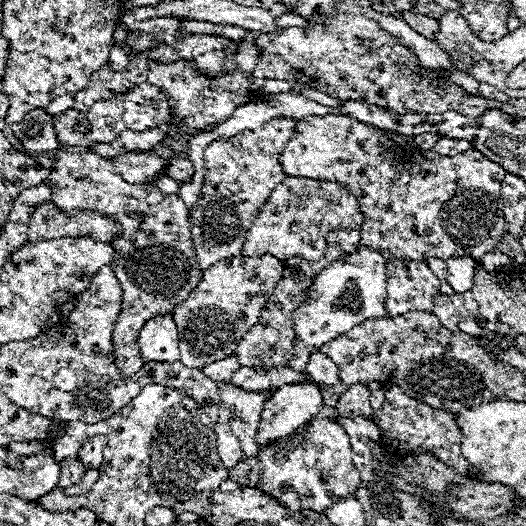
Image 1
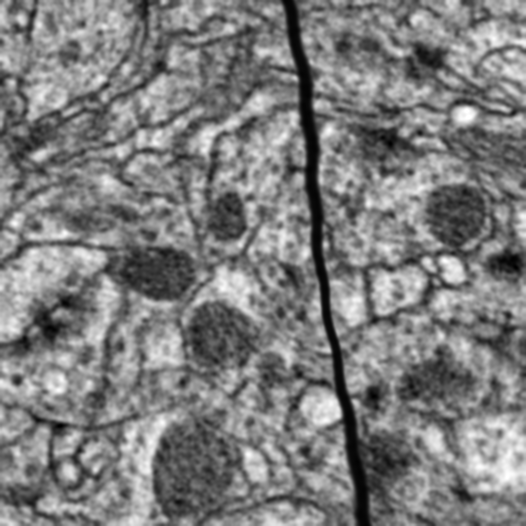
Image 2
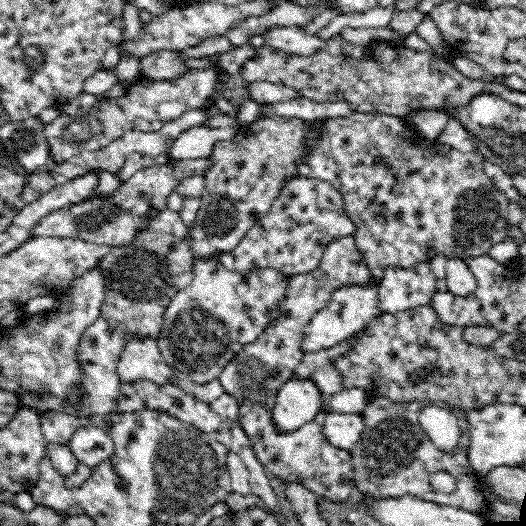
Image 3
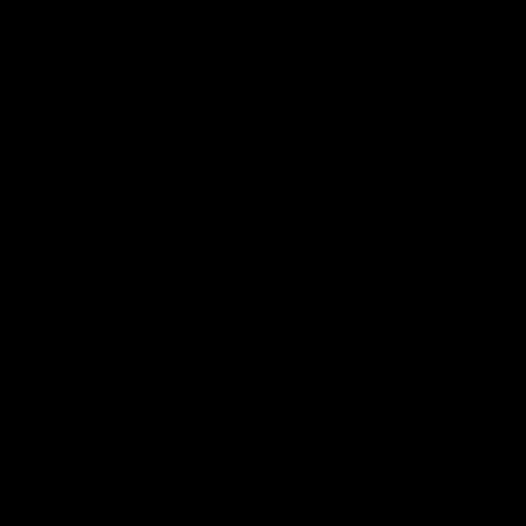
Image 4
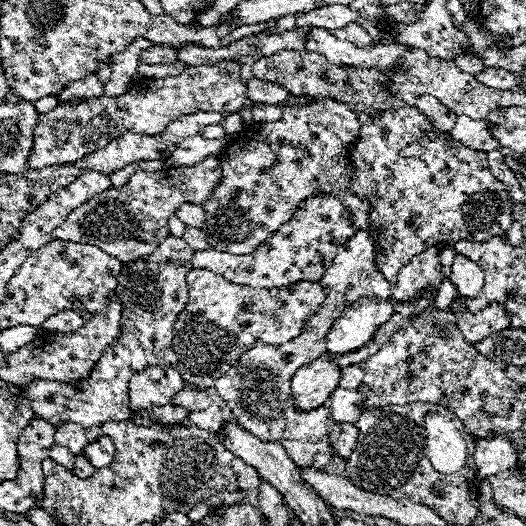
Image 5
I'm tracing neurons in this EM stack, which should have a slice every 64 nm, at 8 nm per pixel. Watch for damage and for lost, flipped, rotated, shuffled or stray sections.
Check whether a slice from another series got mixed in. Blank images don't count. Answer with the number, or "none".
none

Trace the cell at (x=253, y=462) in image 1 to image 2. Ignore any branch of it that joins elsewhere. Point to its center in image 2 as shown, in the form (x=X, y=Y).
(x=263, y=492)

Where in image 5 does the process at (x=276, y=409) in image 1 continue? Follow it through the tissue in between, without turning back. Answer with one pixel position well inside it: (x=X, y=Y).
(x=313, y=384)

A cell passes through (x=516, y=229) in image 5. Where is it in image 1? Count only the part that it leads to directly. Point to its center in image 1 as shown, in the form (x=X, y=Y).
(x=495, y=261)

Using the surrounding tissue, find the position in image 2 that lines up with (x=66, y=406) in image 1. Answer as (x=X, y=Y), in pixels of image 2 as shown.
(x=59, y=410)

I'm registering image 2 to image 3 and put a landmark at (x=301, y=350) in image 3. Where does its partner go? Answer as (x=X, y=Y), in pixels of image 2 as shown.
(x=321, y=355)

